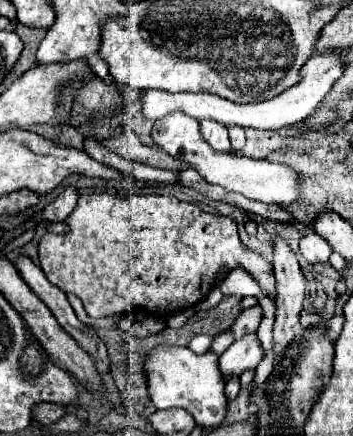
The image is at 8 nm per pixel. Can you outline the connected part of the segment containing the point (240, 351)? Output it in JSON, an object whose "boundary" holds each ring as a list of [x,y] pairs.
{"boundary":[[[247,335],[247,339],[235,341],[221,357],[219,371],[227,381],[231,377],[239,377],[247,369],[255,369],[263,359],[263,347],[255,335]]]}

